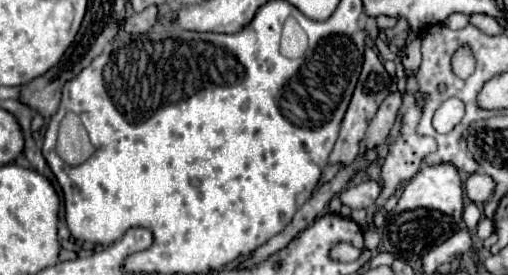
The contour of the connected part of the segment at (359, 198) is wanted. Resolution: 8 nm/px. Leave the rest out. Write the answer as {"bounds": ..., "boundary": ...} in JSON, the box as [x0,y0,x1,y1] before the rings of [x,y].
{"bounds":[341,181,381,209],"boundary":[[[363,181],[357,187],[347,187],[341,193],[341,203],[347,205],[349,209],[369,209],[375,205],[375,199],[381,191],[381,185],[377,181]]]}

